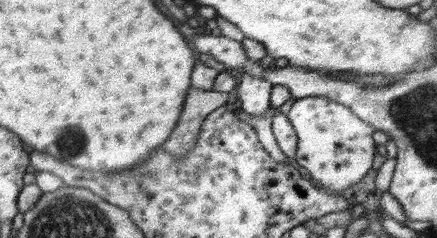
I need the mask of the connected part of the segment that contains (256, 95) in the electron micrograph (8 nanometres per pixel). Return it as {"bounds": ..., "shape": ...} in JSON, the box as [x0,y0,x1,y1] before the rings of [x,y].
{"bounds":[234,68,275,118],"shape":[[[238,68],[234,73],[240,78],[237,91],[242,102],[241,109],[252,118],[273,116],[275,108],[270,104],[271,90],[274,86],[272,82],[246,74],[242,68]]]}

